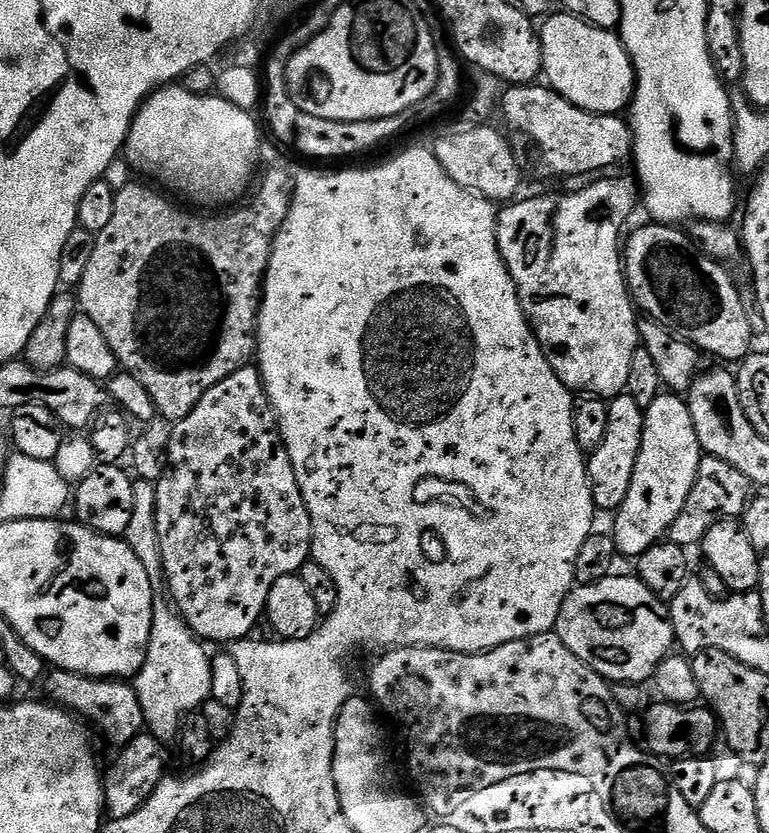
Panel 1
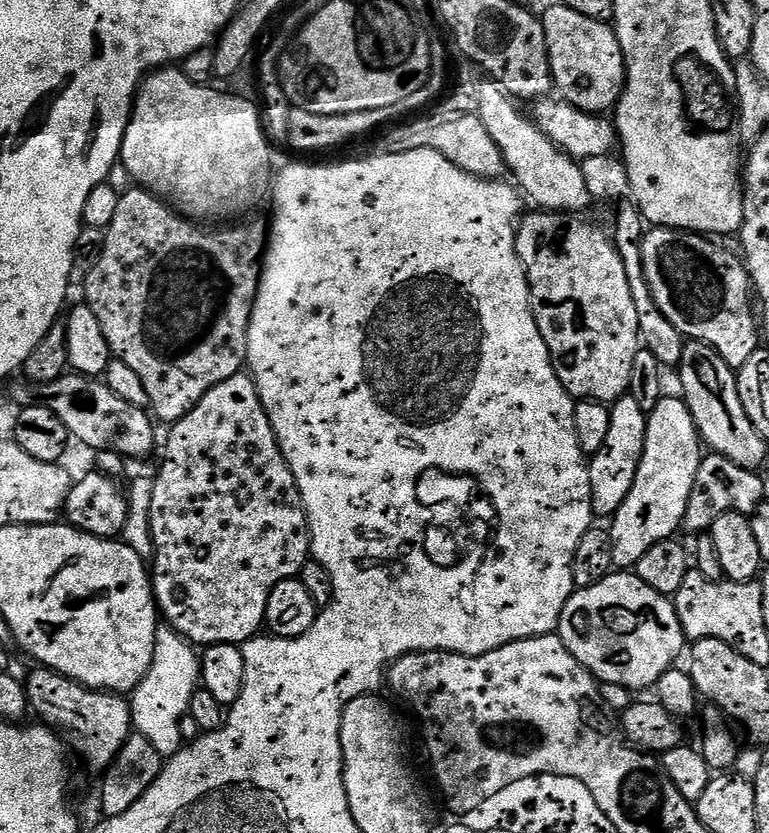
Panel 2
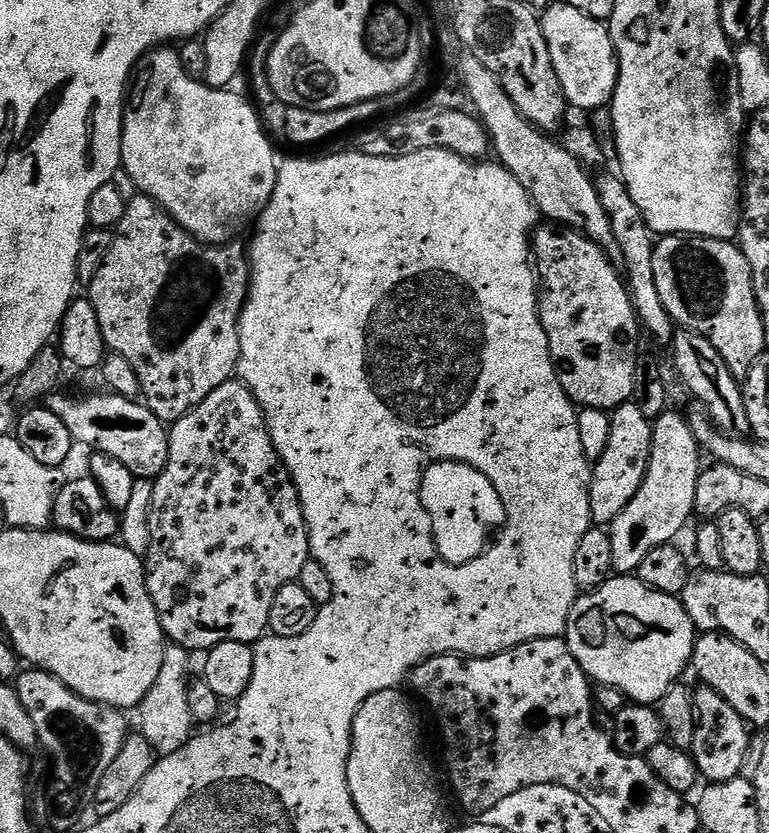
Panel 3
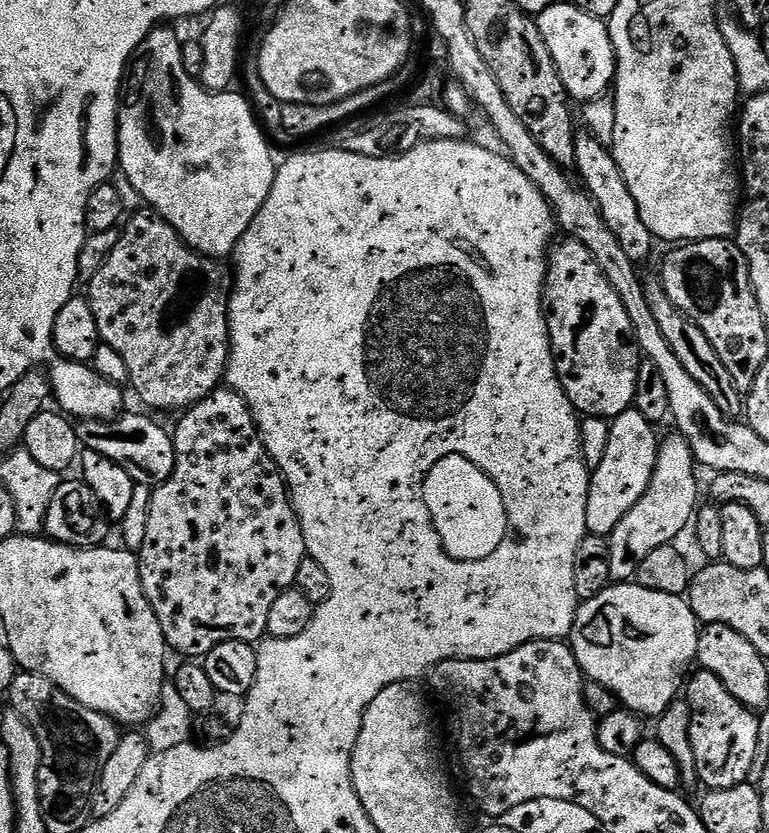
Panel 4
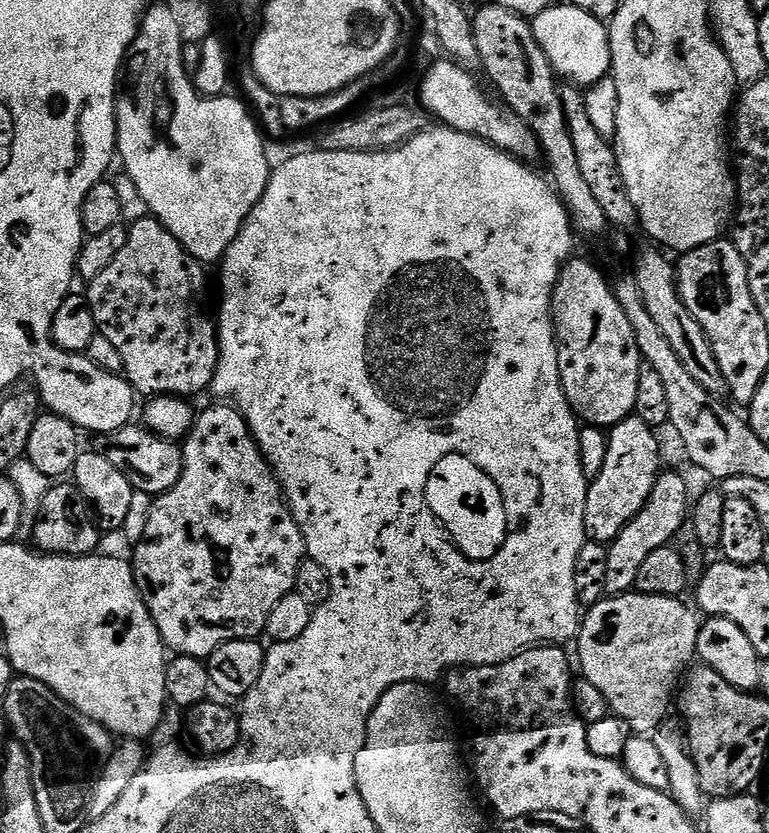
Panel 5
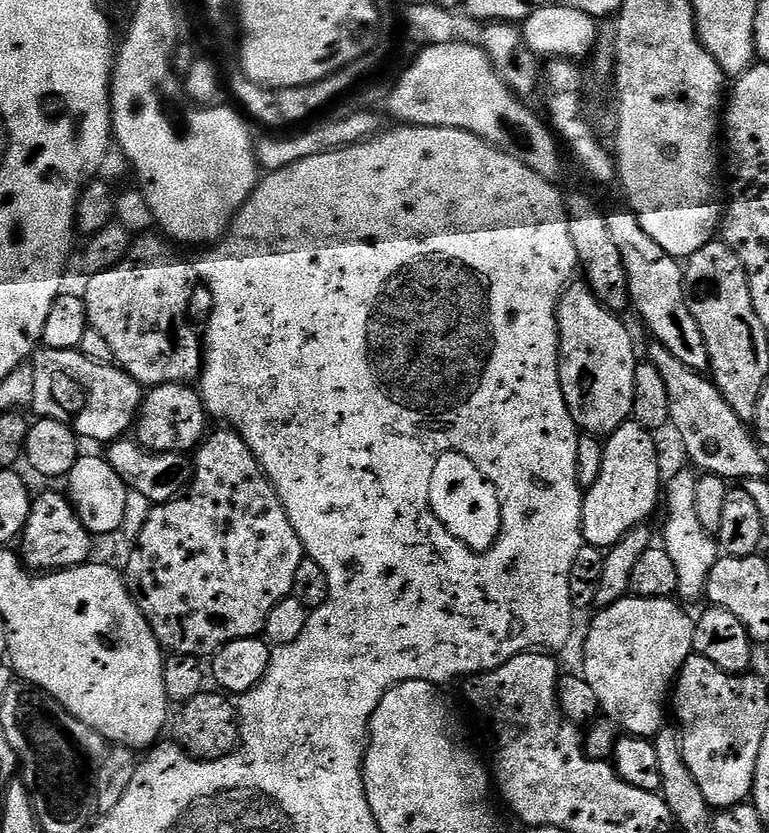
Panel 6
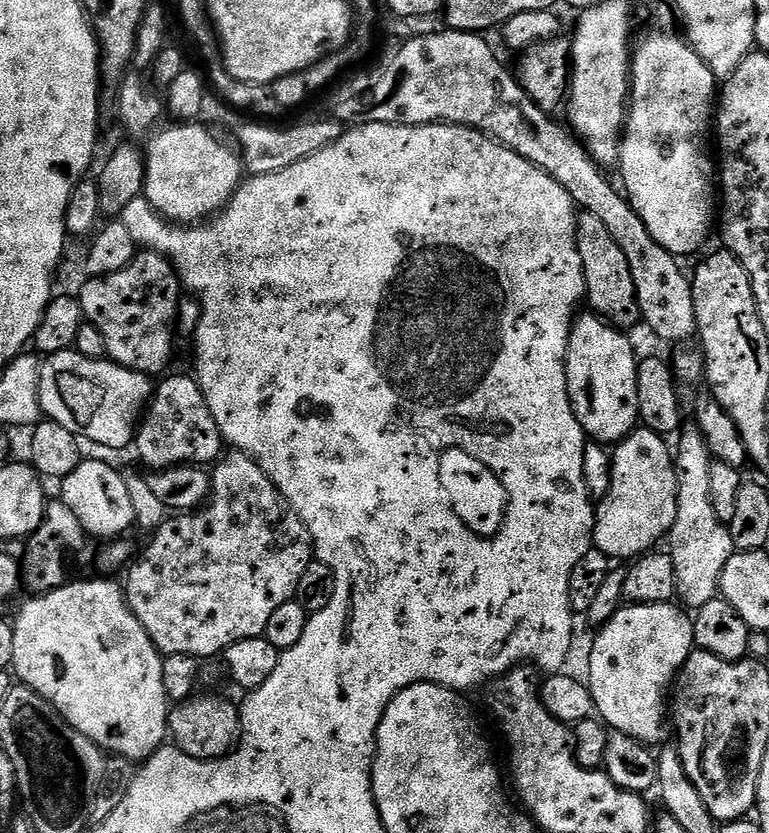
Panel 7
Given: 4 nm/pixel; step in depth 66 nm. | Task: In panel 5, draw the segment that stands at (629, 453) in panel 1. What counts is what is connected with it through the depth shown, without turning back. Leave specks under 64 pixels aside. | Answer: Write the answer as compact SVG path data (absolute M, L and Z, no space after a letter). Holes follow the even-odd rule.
M635 414L615 425L607 433L606 462L596 479L588 485L584 531L593 541L611 542L642 510L654 490L654 482L662 471L657 433Z

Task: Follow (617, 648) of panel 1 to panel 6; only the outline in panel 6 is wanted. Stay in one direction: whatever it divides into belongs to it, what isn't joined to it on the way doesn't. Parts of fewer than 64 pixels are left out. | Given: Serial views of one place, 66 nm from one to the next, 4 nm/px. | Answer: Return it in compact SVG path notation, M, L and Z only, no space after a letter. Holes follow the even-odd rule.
M629 594L592 617L584 680L598 694L601 713L629 736L654 738L665 727L664 703L669 703L680 667L693 655L694 620L679 606L672 598L647 600Z

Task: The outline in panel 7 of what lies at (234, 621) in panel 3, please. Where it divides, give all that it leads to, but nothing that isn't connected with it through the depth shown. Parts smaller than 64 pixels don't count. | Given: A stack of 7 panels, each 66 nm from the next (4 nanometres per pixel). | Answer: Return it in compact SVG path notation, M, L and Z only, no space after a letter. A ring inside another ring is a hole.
M235 450L225 451L219 463L211 469L210 492L212 497L207 506L188 510L183 514L173 515L176 516L173 520L172 517L165 519L164 523L155 529L153 536L156 537L145 546L144 553L141 556L139 553L127 565L126 573L128 572L128 577L122 580L124 599L128 601L130 610L136 615L138 622L142 622L146 634L150 634L154 646L164 656L169 656L170 654L190 654L197 658L205 658L204 656L219 657L224 649L242 638L263 636L266 630L266 622L270 622L270 614L274 614L274 610L278 610L278 606L282 606L287 600L295 597L296 583L310 559L310 541L308 531L304 528L304 523L297 518L296 513L291 508L285 505L280 490L274 486L274 482L270 482L268 475L252 461L251 456Z

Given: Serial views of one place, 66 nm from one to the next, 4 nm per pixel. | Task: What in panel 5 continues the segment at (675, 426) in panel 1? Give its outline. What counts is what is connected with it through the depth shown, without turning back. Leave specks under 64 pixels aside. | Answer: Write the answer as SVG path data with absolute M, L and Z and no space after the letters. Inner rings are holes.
M661 471L654 482L654 490L650 490L650 498L642 506L642 510L629 524L617 534L616 539L607 545L608 561L606 562L606 593L618 596L635 589L638 570L642 562L646 562L654 550L669 547L672 540L680 532L680 527L690 516L688 502L688 484L676 472Z

